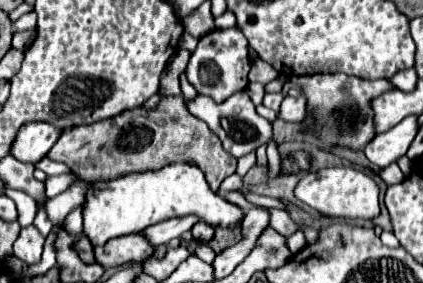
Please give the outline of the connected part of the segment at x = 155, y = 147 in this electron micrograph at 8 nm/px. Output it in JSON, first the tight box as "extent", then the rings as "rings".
{"extent":[48,96,236,192],"rings":[[[164,96],[156,110],[134,108],[122,116],[114,116],[114,120],[64,130],[48,158],[64,162],[86,182],[106,180],[128,172],[160,170],[174,162],[188,162],[204,172],[204,178],[214,192],[218,192],[226,176],[236,172],[236,158],[226,154],[218,136],[214,136],[202,120],[186,112],[182,96]]]}

